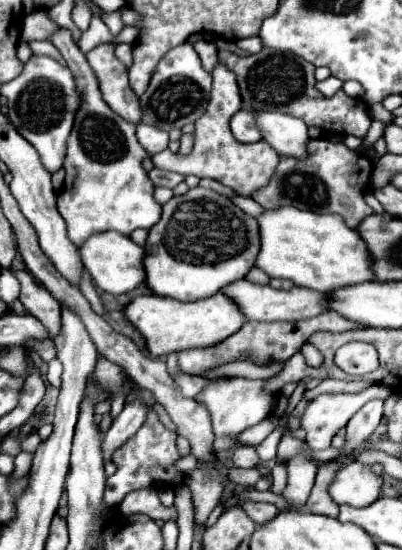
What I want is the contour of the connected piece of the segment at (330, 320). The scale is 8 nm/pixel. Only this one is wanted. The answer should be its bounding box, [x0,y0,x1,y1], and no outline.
[178,312,366,374]

